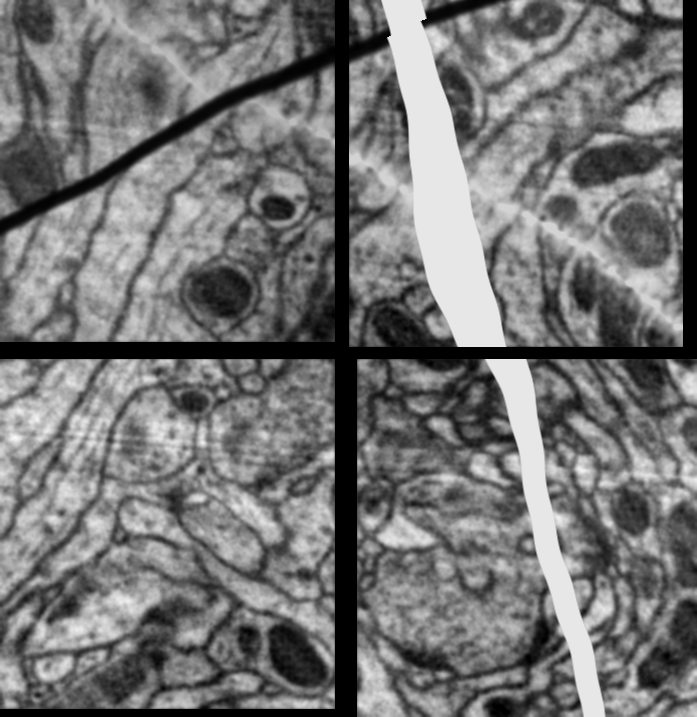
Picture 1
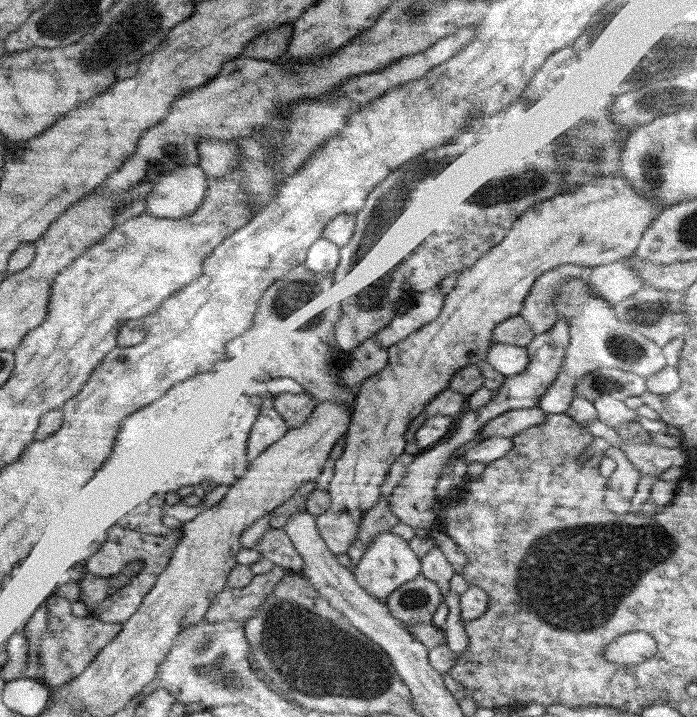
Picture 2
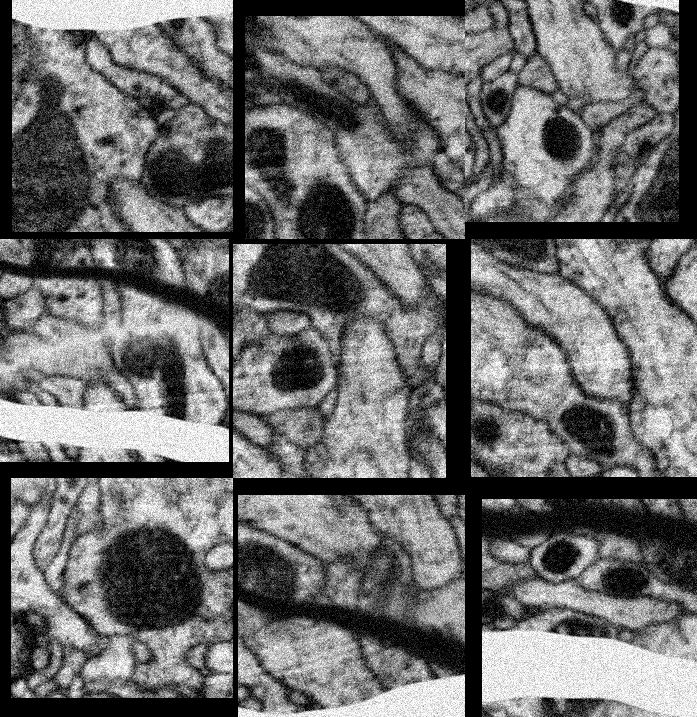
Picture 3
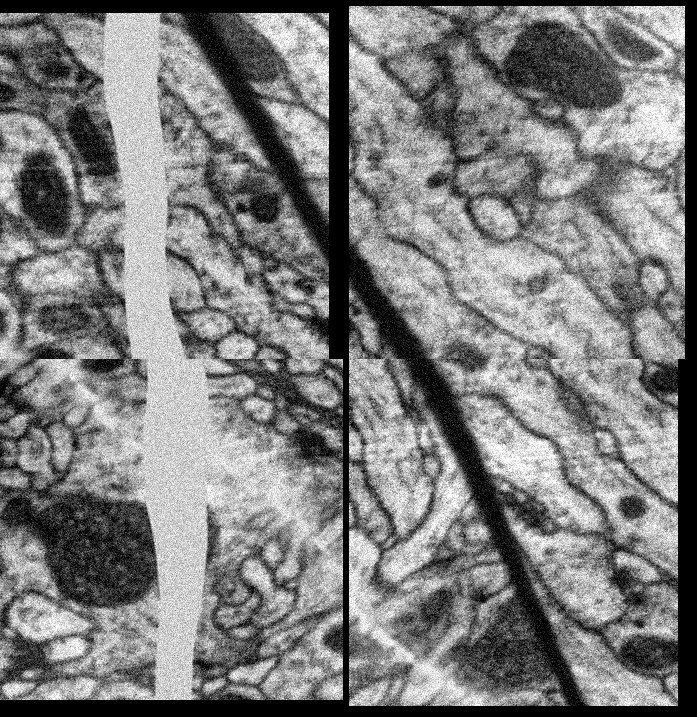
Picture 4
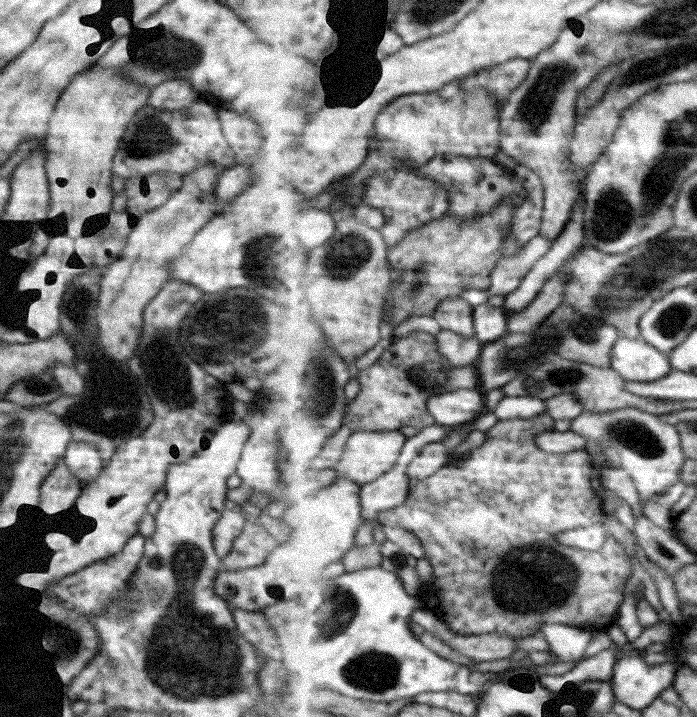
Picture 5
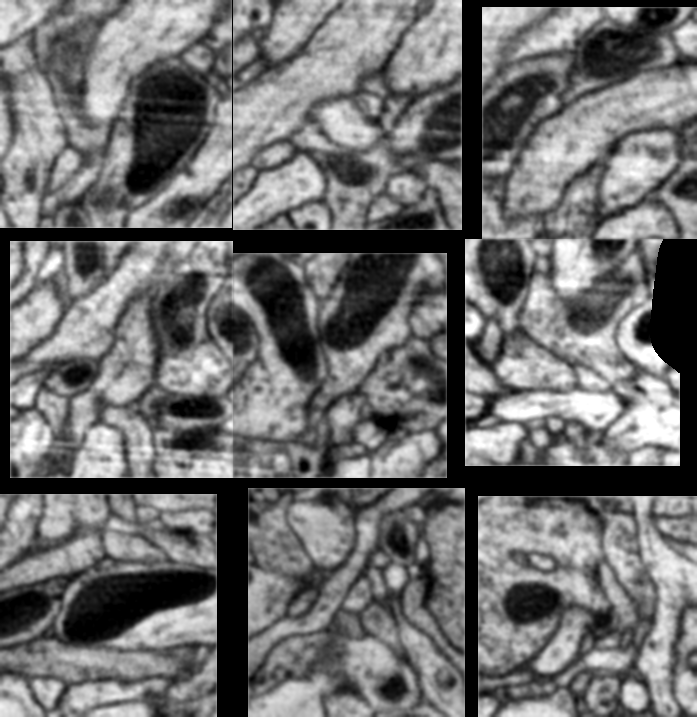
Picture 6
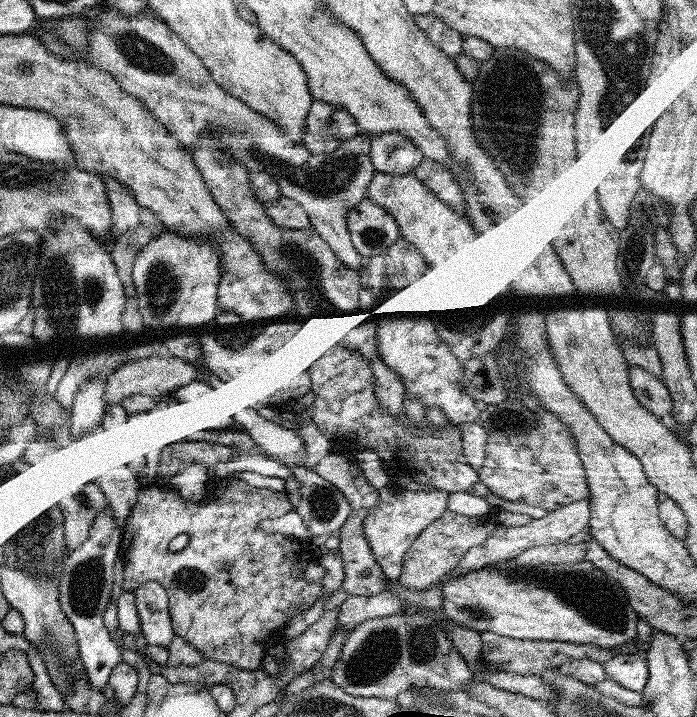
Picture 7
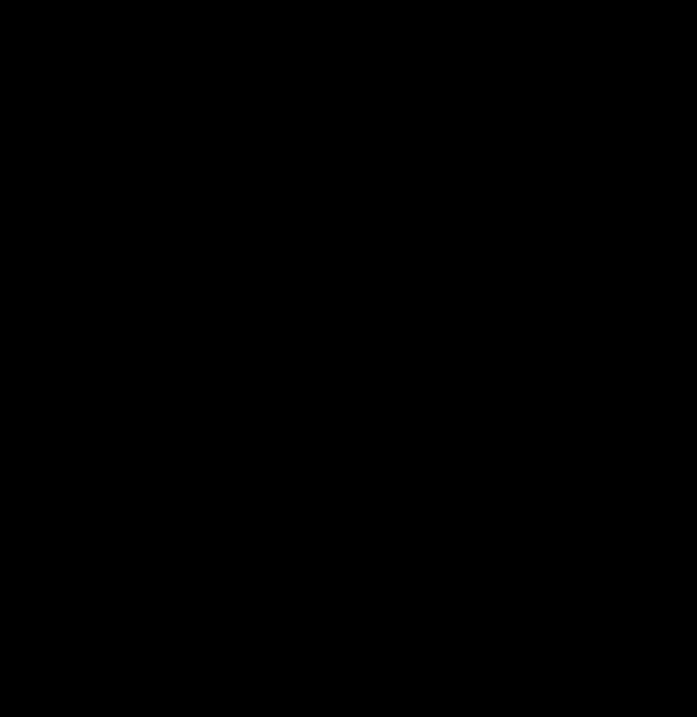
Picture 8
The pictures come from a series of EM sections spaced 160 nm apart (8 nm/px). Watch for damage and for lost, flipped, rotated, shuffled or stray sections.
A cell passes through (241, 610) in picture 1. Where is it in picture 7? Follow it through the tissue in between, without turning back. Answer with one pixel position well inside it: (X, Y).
(383, 656)

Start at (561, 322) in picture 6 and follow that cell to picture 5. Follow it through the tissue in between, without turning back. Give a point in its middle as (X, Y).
(618, 289)

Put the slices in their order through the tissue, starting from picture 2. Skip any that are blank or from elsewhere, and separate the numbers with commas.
2, 4, 3, 5, 6, 7, 1

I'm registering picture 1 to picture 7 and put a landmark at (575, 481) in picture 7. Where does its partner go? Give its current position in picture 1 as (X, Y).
(119, 447)

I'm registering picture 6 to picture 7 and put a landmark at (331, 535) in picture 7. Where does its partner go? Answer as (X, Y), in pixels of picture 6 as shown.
(387, 553)

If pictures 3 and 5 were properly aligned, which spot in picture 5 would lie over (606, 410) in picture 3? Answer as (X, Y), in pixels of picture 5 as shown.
(336, 171)

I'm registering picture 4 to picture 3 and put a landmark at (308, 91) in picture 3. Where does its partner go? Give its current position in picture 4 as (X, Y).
(28, 94)

